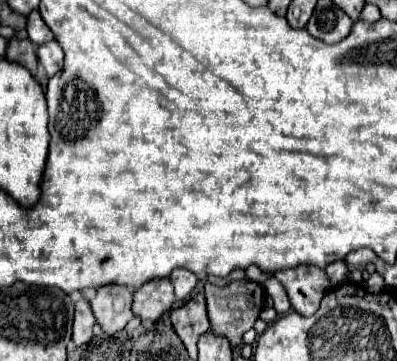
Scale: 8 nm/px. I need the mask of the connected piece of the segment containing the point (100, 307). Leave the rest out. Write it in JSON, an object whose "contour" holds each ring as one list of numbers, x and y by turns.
{"contour":[[107,284,97,290,97,296,91,300,95,320,101,324,105,334,113,336,125,328,133,318,131,312,131,292,119,284]]}

